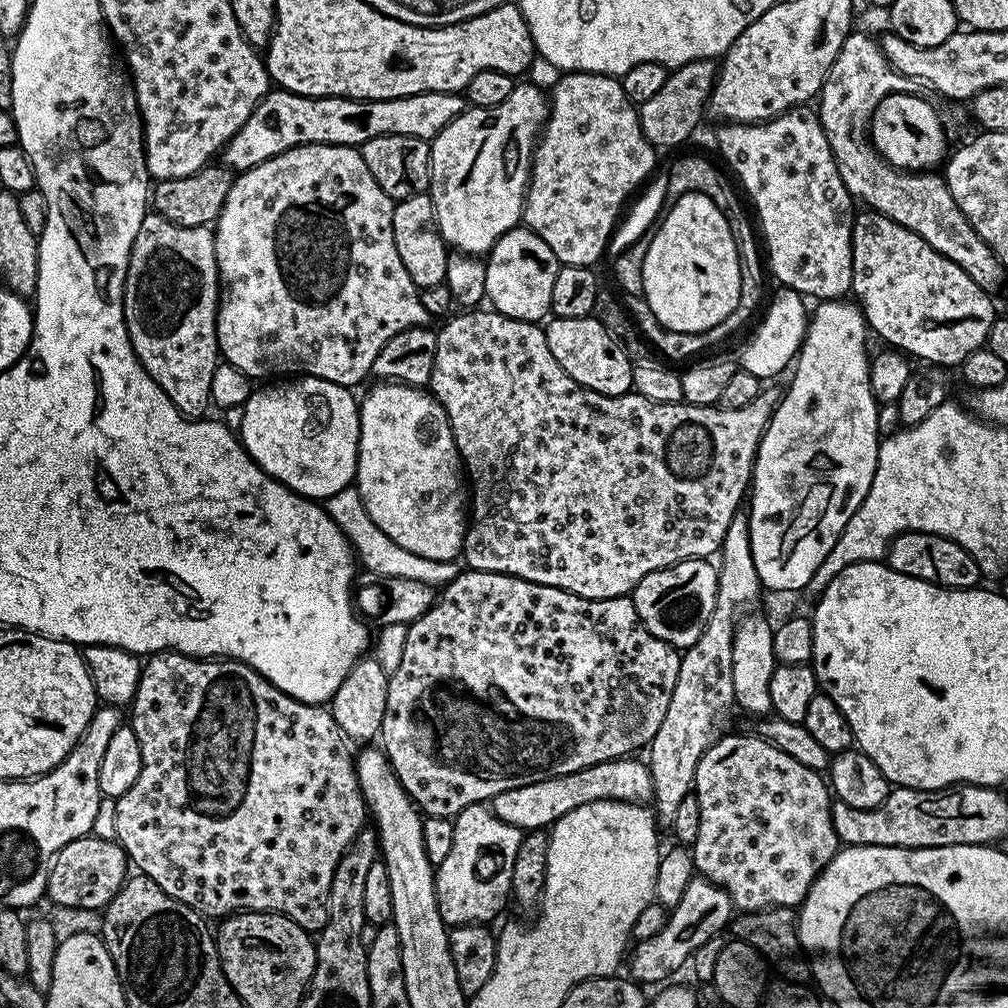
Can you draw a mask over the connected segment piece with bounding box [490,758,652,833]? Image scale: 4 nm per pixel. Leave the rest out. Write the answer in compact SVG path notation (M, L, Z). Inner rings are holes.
M640 758L607 760L574 774L530 782L530 786L514 786L514 790L502 790L502 794L495 796L490 807L502 822L530 833L551 829L562 817L570 814L570 810L578 810L578 806L586 806L590 802L621 800L627 804L647 805L652 798L652 775L647 763L636 759Z

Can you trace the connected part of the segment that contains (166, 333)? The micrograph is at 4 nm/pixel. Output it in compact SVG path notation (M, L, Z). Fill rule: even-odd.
M154 210L142 218L138 238L130 250L130 262L124 283L124 317L134 354L142 366L158 382L158 386L174 402L178 411L189 418L200 418L210 408L210 378L221 359L216 341L216 309L222 285L216 270L216 237L211 227L178 226L162 218Z

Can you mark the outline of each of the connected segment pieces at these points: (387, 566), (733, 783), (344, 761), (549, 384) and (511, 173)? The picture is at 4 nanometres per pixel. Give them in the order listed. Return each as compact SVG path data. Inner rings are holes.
M349 486L343 488L338 494L334 494L326 502L326 507L330 518L334 518L336 525L344 531L346 538L352 543L352 551L357 561L363 567L365 564L373 572L373 577L392 576L394 578L414 579L415 582L422 582L431 586L443 586L449 584L462 570L461 565L456 560L422 558L422 554L410 554L410 550L402 550L402 546L398 546L398 542L394 542L386 534L382 534L382 530L378 530L374 518L370 518L360 493L356 491L355 487Z
M753 734L753 736L728 735L721 735L715 744L711 744L704 751L702 758L698 762L694 795L698 798L700 825L698 826L698 838L690 845L695 871L703 879L710 881L711 884L717 884L718 887L724 888L726 894L732 900L733 909L739 910L741 913L762 912L766 908L795 909L804 903L806 894L810 890L810 886L814 886L820 871L836 857L837 852L842 847L838 834L832 825L833 793L830 791L829 785L821 773L810 770L810 766L802 766L802 762L797 762L794 758L790 758L790 754L786 754L781 748L777 748L776 745L770 743L770 741L756 734Z
M171 650L149 655L143 661L130 711L130 726L134 734L138 734L138 746L142 746L142 770L138 782L134 782L126 794L115 797L112 826L116 843L123 846L135 871L155 882L163 892L170 894L170 898L190 906L205 918L227 918L241 910L276 912L290 918L309 934L319 933L326 926L326 902L330 882L334 879L334 866L338 866L342 854L366 824L366 805L356 777L354 756L348 753L349 741L338 722L334 722L331 711L318 704L303 704L286 695L241 660L201 658Z
M464 310L460 312L461 316L453 315L441 323L445 324L436 332L434 370L430 381L432 395L448 415L456 449L460 452L470 481L470 519L464 533L463 563L473 572L517 576L542 586L561 588L582 598L605 600L629 595L636 589L638 582L642 582L646 574L654 574L654 570L669 568L683 560L715 557L726 538L726 530L734 514L741 511L746 489L752 479L752 463L756 460L760 439L764 437L764 428L772 418L772 411L776 409L778 392L765 387L758 398L754 398L750 406L742 406L742 410L683 402L656 404L638 395L635 390L624 396L603 396L574 382L574 378L570 378L570 374L558 366L558 358L550 354L548 339L539 323L515 320L495 310L480 311Z
M517 83L510 90L510 98L493 108L469 107L461 116L454 118L431 141L432 182L430 195L436 228L449 249L483 257L511 228L521 223L524 202L528 194L528 177L532 175L532 153L536 151L538 137L547 121L550 100L540 88L532 84Z

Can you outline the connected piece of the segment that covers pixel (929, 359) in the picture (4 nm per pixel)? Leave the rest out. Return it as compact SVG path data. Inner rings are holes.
M864 210L852 222L852 290L855 303L860 305L869 329L891 346L909 357L932 366L960 365L974 350L985 347L990 326L998 319L998 312L985 289L980 288L950 258L938 254L906 226L886 218L881 212Z

